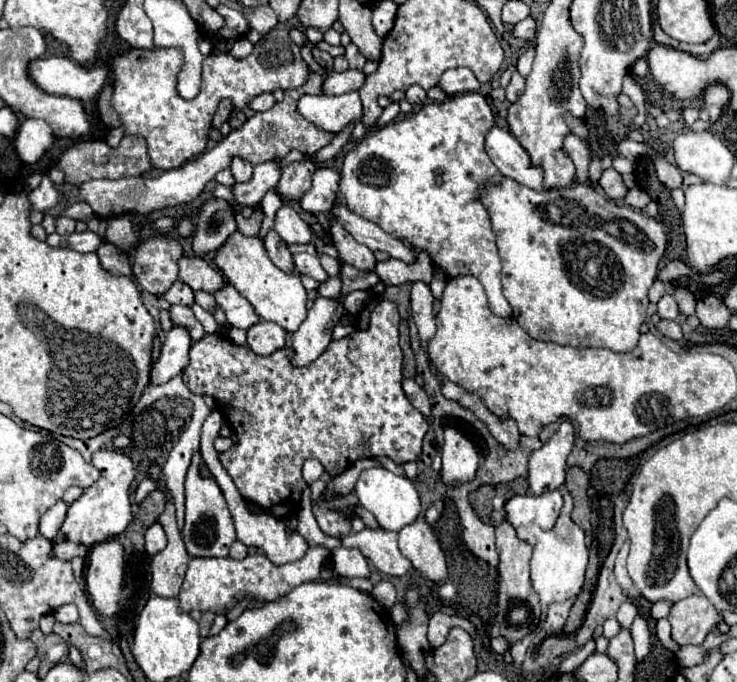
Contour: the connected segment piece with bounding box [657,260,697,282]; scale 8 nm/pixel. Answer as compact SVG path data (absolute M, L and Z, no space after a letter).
M673 260L673 262L669 262L665 268L661 268L659 270L659 280L661 282L673 282L673 280L677 280L677 278L681 278L681 276L693 276L693 278L697 278L697 274L693 274L693 270L685 264L685 262L681 262L681 260Z

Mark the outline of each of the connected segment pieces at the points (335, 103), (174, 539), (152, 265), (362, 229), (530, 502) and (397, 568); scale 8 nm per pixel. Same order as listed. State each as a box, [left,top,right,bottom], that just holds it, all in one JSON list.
[[297,92,363,134],[151,482,191,598],[133,238,183,294],[331,204,417,262],[505,490,563,546],[341,528,413,576]]

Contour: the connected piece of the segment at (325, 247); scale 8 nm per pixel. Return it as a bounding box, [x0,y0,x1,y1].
[275,206,339,258]

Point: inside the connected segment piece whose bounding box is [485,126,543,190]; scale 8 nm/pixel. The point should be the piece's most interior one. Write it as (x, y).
(505, 152)

